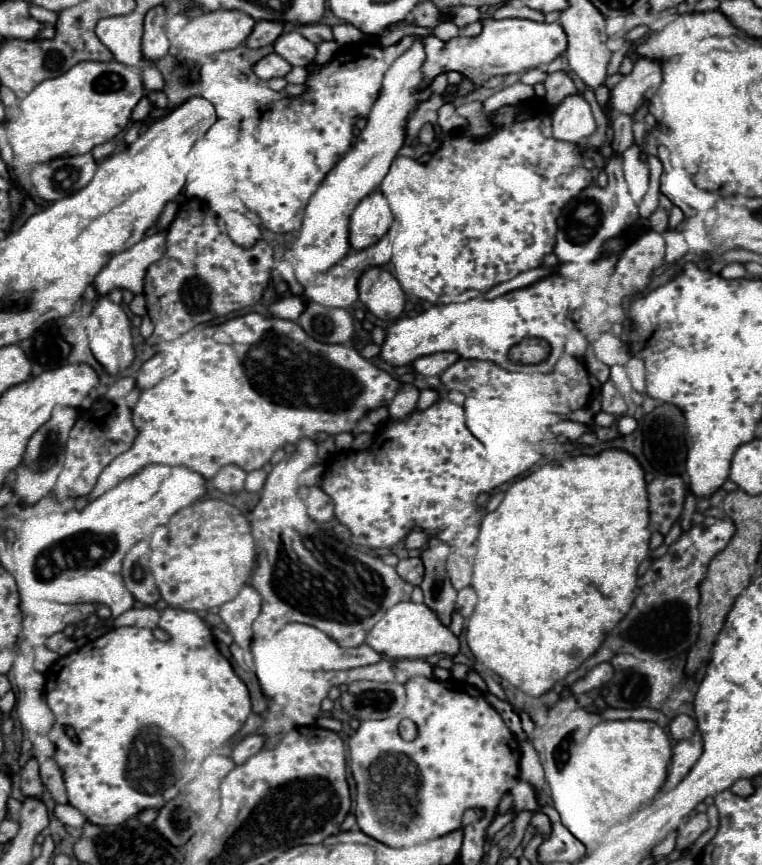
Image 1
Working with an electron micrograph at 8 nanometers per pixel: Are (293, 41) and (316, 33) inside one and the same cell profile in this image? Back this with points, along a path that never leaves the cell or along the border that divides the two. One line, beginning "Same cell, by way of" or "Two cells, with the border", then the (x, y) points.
Two cells, with the border (298, 29), (299, 32), (302, 33), (302, 35), (306, 37), (306, 39), (308, 39), (308, 41), (311, 41), (314, 45), (317, 46)

